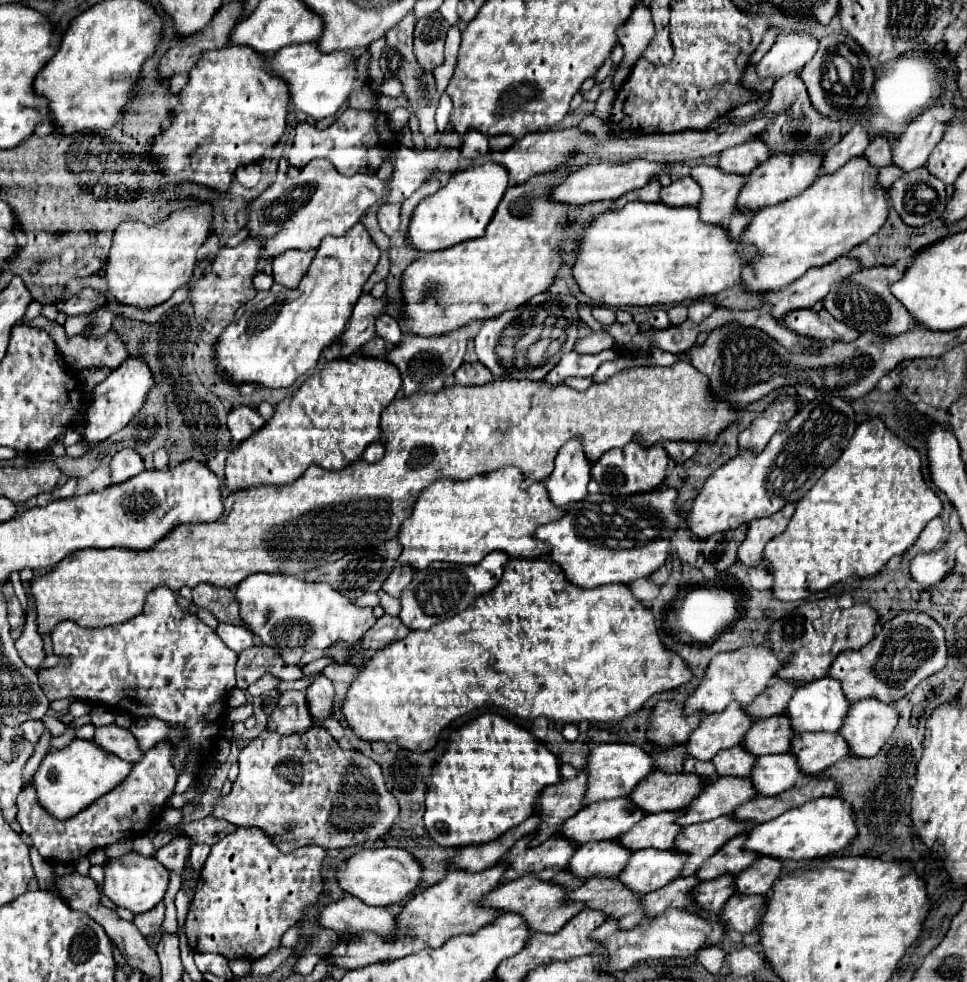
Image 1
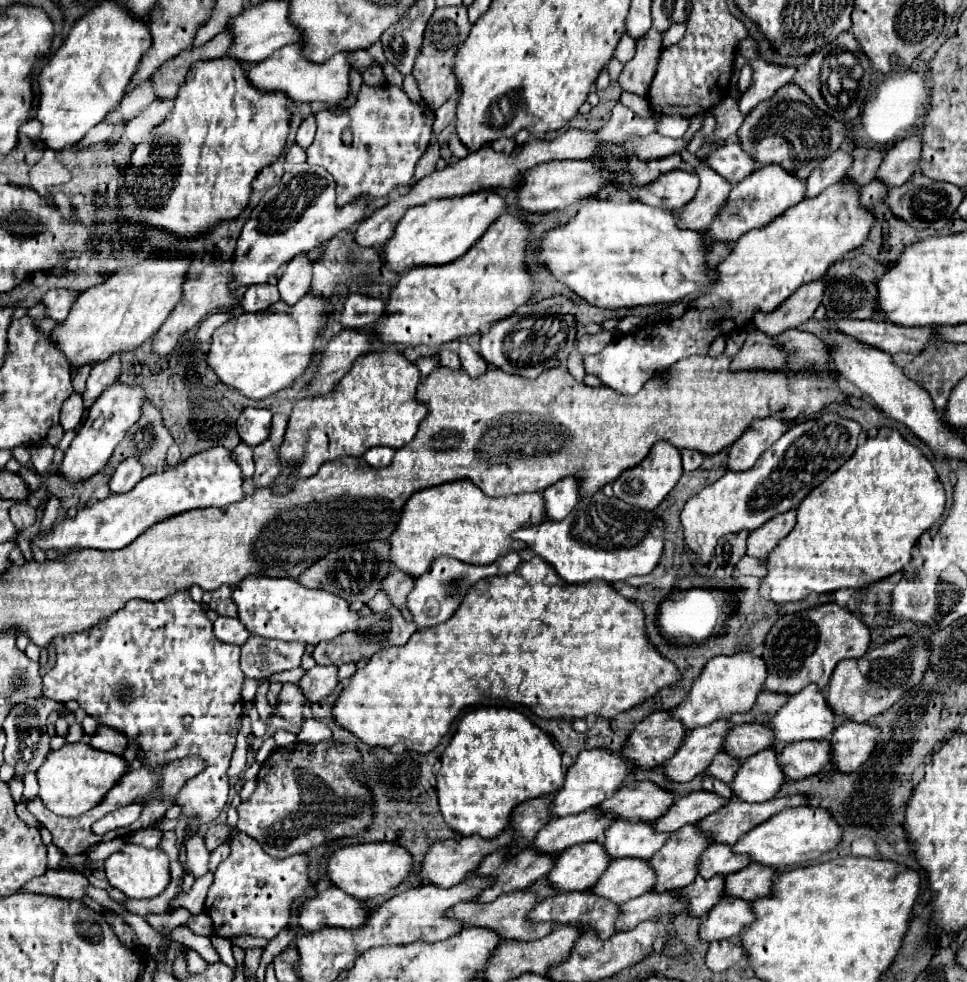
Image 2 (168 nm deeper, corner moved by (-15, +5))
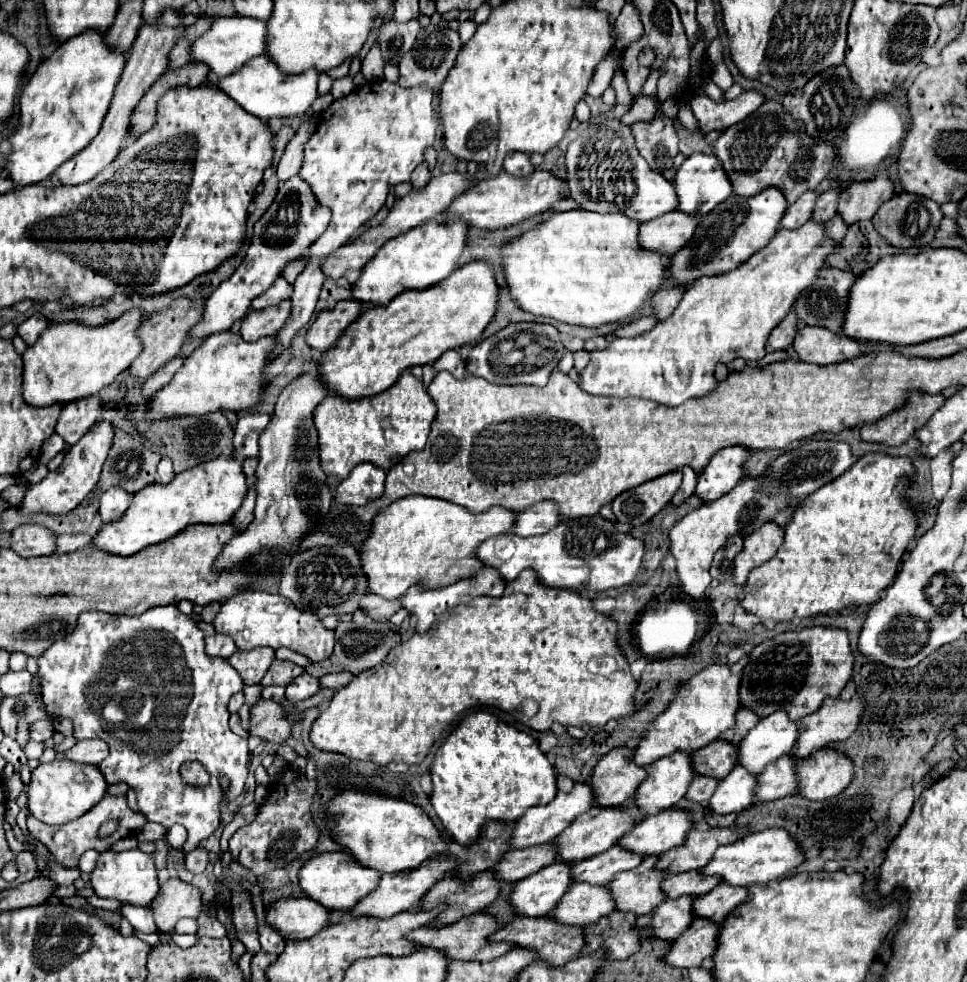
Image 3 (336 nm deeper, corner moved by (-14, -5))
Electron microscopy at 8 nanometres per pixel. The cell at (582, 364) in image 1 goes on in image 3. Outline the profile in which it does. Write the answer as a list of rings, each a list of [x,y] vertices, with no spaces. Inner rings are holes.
[[[815,218],[797,230],[779,230],[765,248],[757,250],[735,270],[695,280],[675,312],[667,320],[657,322],[653,330],[637,338],[617,338],[605,350],[591,352],[591,362],[581,372],[581,388],[595,396],[643,398],[667,406],[679,406],[693,396],[711,392],[715,388],[713,368],[717,362],[729,364],[737,356],[745,360],[763,358],[771,330],[793,310],[795,300],[819,278],[819,272],[827,264],[827,258],[839,248],[839,242],[827,238],[825,222],[817,222]]]

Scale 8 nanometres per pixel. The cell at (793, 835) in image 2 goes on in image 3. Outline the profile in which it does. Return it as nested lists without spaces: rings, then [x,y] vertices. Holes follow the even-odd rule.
[[[767,828],[763,832],[747,834],[745,838],[729,846],[721,846],[715,852],[715,858],[709,862],[709,866],[701,868],[701,872],[707,876],[719,874],[731,886],[751,886],[751,884],[767,884],[779,880],[787,876],[791,870],[799,868],[803,862],[805,862],[805,852],[787,830]]]

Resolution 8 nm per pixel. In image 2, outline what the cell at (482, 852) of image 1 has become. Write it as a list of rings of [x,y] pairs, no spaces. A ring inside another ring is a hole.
[[[508,828],[504,832],[500,832],[500,836],[492,838],[492,840],[484,840],[480,836],[458,836],[458,838],[452,838],[452,840],[440,840],[440,842],[434,842],[424,860],[422,860],[422,866],[420,866],[420,882],[422,884],[432,884],[432,886],[438,886],[438,888],[450,888],[458,882],[462,882],[466,876],[470,876],[478,864],[482,862],[484,856],[492,854],[492,852],[498,852],[502,850],[504,846],[508,846],[512,842],[512,834],[514,830]]]

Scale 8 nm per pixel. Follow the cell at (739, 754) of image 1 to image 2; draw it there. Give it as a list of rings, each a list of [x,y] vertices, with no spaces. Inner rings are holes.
[[[720,752],[720,754],[714,756],[712,764],[706,768],[704,774],[706,774],[706,776],[712,776],[712,778],[716,778],[716,780],[722,780],[724,784],[730,784],[732,778],[734,778],[734,774],[736,774],[736,768],[738,768],[738,766],[740,766],[740,760],[730,758],[728,754]]]

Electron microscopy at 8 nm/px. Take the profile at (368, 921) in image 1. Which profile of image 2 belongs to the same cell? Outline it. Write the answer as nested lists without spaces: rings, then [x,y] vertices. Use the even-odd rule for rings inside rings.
[[[328,888],[308,898],[298,908],[298,926],[306,932],[328,928],[356,928],[364,922],[366,910],[340,888]]]

